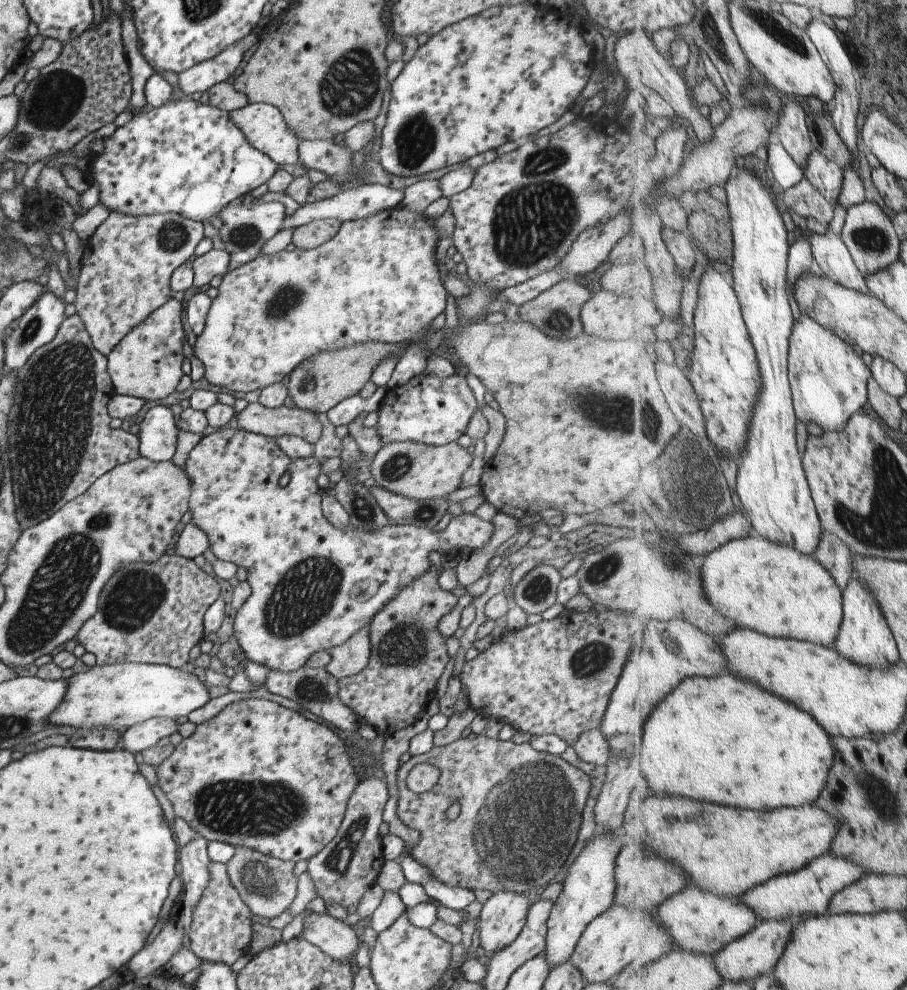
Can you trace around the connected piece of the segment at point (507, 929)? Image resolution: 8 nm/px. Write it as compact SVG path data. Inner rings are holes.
M494 892L482 904L477 940L485 956L511 944L521 930L528 909L527 897L513 892Z

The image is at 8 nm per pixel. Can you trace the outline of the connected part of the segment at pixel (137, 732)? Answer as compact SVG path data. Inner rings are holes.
M153 717L130 726L123 732L125 750L131 754L155 746L161 738L177 732L173 719Z

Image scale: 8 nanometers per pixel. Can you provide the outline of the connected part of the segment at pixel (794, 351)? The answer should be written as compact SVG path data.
M801 311L800 322L792 336L790 349L790 380L798 419L817 424L824 432L844 431L852 416L867 404L869 379L873 376L861 356L848 341L829 332L815 319Z

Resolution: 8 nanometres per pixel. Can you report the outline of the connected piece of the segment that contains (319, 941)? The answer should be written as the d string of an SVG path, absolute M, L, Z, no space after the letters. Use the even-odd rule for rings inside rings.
M311 911L302 919L299 937L320 948L327 956L338 961L349 961L359 940L353 929L327 913Z

